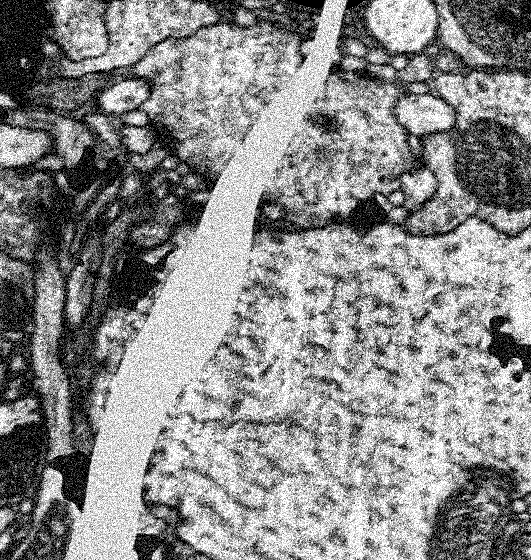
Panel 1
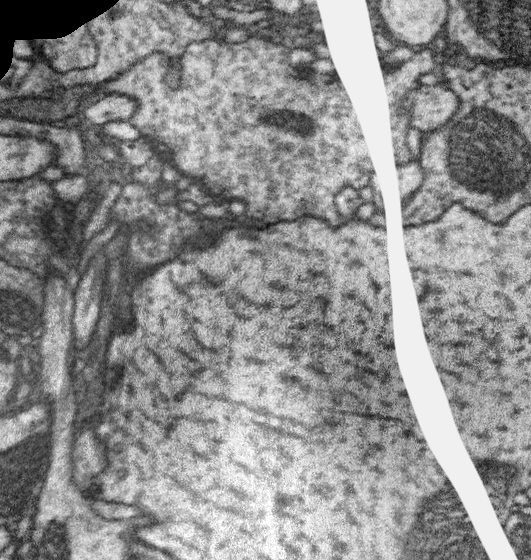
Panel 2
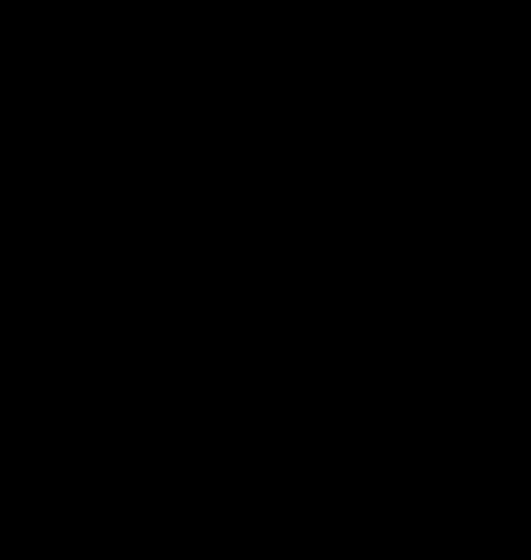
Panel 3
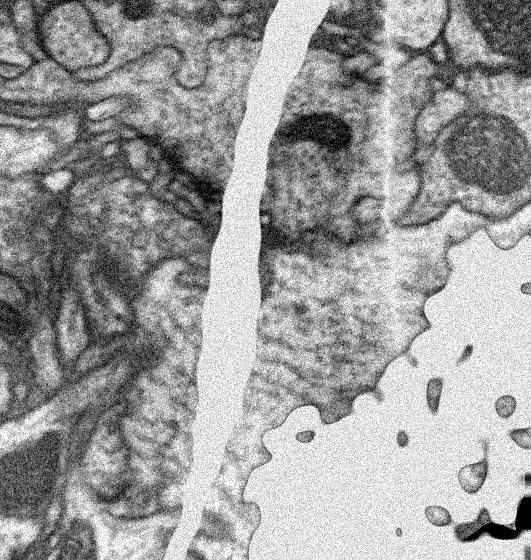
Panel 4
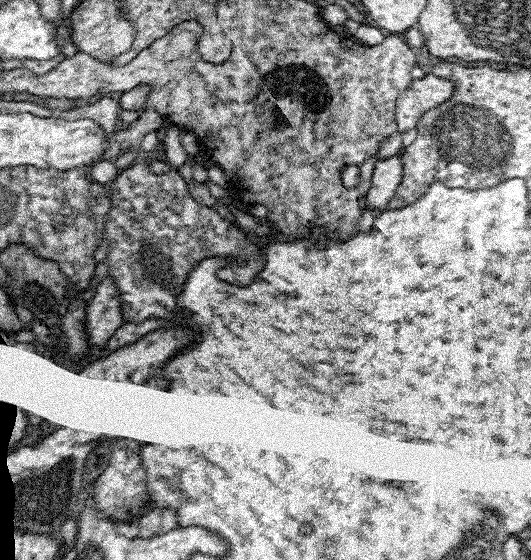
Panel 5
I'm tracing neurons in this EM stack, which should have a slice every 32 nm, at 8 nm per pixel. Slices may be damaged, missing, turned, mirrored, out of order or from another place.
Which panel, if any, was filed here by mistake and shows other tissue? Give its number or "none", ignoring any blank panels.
none

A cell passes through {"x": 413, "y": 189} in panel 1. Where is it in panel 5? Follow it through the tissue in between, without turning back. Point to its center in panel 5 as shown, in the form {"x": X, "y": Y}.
{"x": 386, "y": 178}

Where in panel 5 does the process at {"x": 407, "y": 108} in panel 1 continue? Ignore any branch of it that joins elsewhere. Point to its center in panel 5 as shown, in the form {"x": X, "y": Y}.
{"x": 423, "y": 95}

